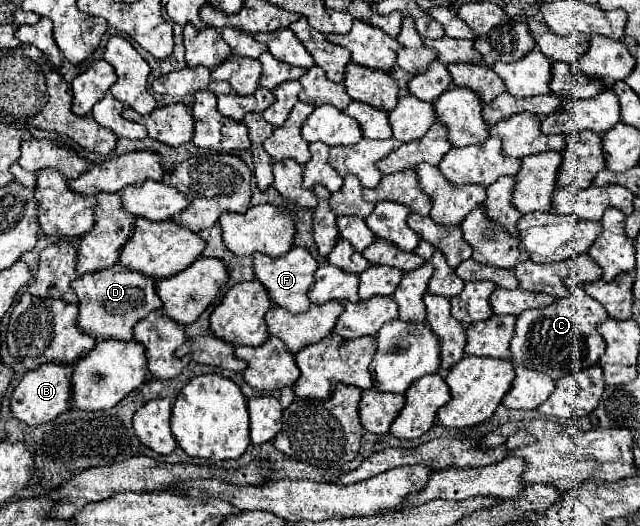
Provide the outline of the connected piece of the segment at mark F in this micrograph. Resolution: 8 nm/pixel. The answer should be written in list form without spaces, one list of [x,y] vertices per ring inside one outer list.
[[[294,246],[288,254],[284,254],[280,258],[268,258],[264,254],[254,254],[252,260],[254,260],[256,280],[266,288],[270,300],[276,306],[282,306],[294,314],[306,312],[310,308],[310,300],[308,300],[306,292],[314,282],[314,272],[318,268],[318,262],[312,258],[312,254],[306,248]]]

